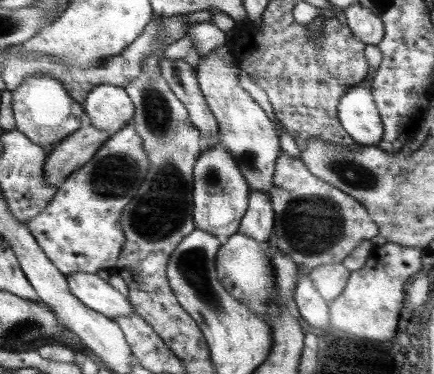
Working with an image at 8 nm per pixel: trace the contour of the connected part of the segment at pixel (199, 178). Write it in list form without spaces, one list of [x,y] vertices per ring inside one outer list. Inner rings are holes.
[[[214,145],[196,158],[193,167],[193,220],[196,229],[215,235],[226,243],[235,234],[249,205],[248,187],[233,157],[224,146]]]

